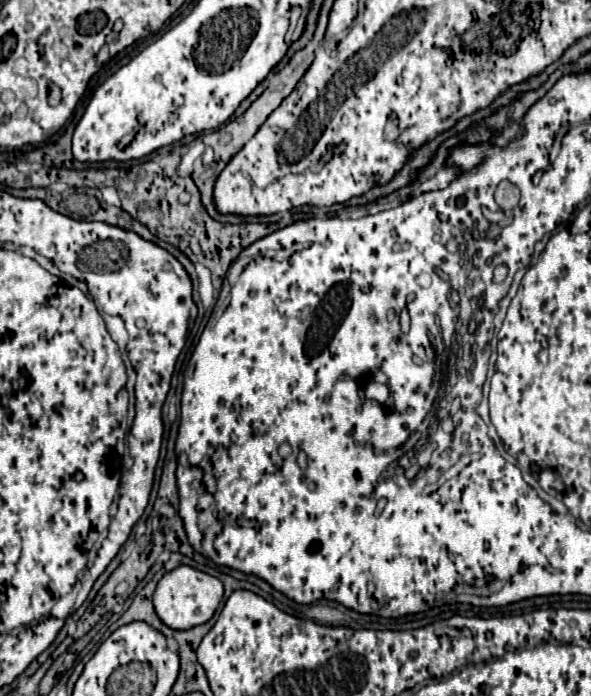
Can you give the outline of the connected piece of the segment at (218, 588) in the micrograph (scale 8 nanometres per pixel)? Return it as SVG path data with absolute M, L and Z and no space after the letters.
M178 566L172 572L164 574L154 592L154 608L160 620L174 630L188 630L198 624L208 622L224 594L224 586L218 578L204 574L192 566Z

